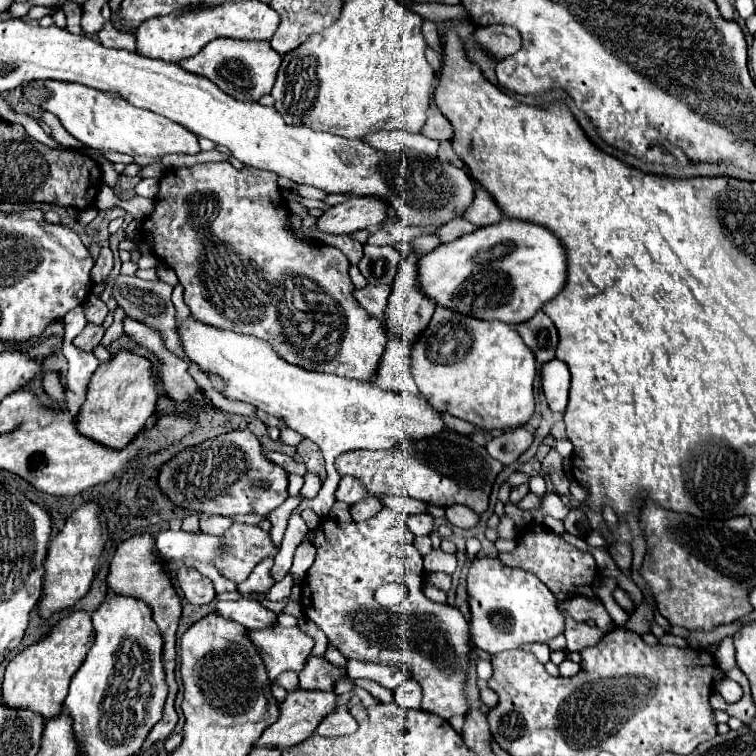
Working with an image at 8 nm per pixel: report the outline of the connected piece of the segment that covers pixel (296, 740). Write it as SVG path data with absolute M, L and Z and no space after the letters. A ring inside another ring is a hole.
M287 692L285 700L279 702L281 708L281 716L277 718L275 724L271 724L269 728L265 728L265 732L261 734L257 740L257 744L253 748L261 748L261 746L271 746L271 748L284 749L297 745L306 740L315 732L315 728L319 726L319 722L331 712L335 710L335 694L333 692Z

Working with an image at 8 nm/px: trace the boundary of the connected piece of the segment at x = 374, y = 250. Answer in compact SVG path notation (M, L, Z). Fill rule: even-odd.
M365 244L363 258L359 260L359 270L369 284L393 286L397 268L401 264L401 252L395 246L371 246Z

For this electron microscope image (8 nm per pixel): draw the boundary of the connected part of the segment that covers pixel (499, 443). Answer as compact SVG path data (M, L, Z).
M515 428L515 430L505 430L501 436L495 436L493 440L487 442L487 452L501 464L509 466L513 464L529 446L533 444L533 434L527 432L525 428Z

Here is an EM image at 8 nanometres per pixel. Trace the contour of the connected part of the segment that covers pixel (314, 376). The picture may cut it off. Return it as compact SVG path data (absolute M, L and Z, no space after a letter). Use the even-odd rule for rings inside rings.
M195 318L177 324L177 334L187 358L193 360L203 374L215 374L225 382L221 394L227 400L249 402L257 410L281 418L291 430L313 440L321 448L327 464L327 478L319 496L313 500L305 498L299 506L303 510L313 508L319 516L329 514L335 504L335 488L339 484L339 474L335 470L337 456L349 450L389 450L403 440L425 440L449 430L441 412L423 398L383 390L371 382L303 370L281 360L269 342L255 336L213 328Z

